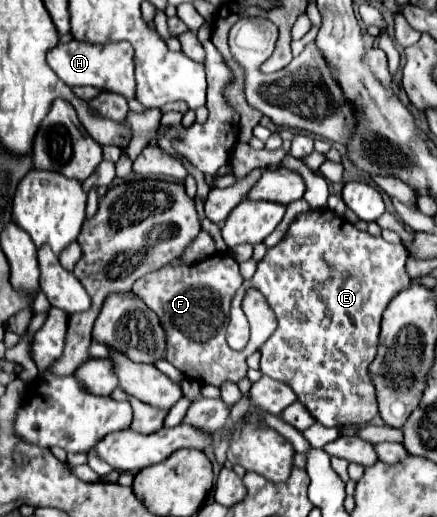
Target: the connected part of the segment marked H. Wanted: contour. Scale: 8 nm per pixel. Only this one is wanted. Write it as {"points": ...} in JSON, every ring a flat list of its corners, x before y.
{"points":[[83,40,59,42,47,52,47,64,51,70,71,88,75,86,95,86,101,90,117,92,125,98,135,96,135,74,133,74,133,48,127,42,117,44,91,44]]}

